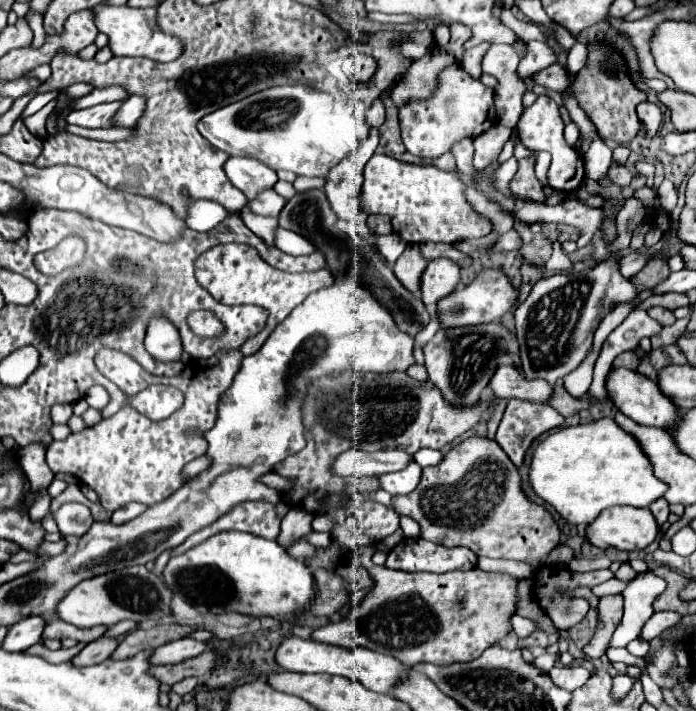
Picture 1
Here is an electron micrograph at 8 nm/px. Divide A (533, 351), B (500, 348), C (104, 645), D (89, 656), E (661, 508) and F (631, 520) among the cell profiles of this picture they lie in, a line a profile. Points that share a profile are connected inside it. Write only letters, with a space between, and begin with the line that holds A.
A
B
C D
E
F

